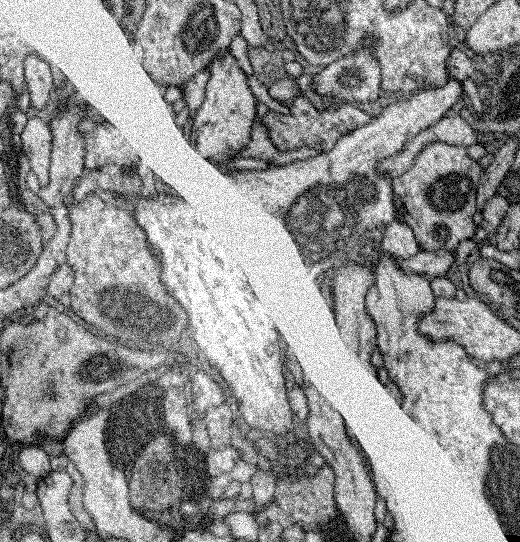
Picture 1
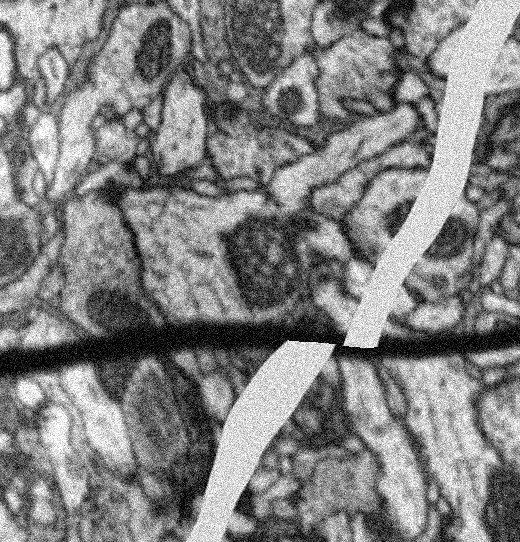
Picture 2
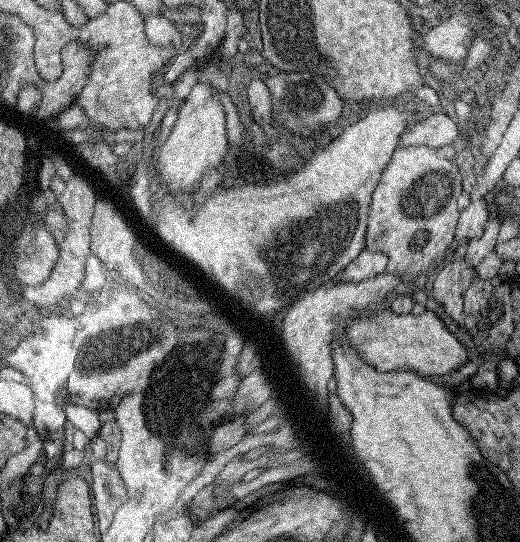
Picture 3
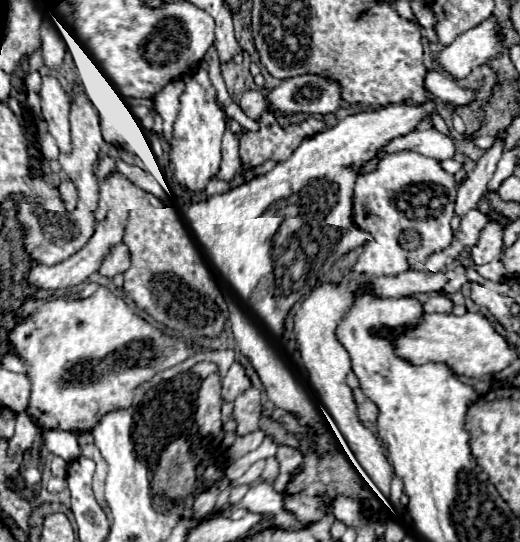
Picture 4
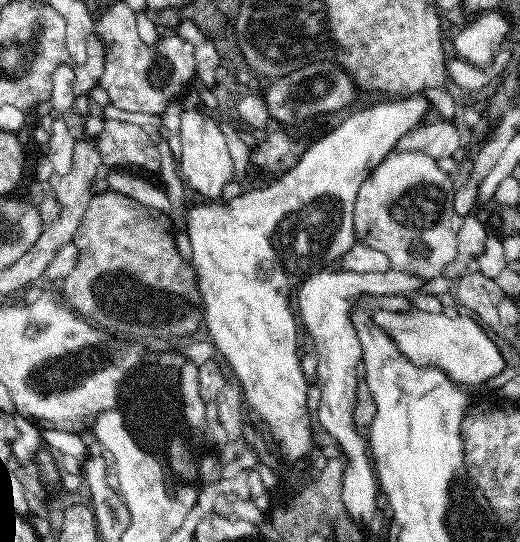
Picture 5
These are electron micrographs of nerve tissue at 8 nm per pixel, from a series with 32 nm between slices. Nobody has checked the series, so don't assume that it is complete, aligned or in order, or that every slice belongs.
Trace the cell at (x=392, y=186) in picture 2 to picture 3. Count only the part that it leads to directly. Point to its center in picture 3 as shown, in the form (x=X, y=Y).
(x=415, y=205)

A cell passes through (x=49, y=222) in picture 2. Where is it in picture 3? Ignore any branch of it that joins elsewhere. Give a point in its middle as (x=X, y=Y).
(x=57, y=224)

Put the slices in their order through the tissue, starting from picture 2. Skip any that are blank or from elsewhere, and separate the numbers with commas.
2, 1, 4, 5, 3

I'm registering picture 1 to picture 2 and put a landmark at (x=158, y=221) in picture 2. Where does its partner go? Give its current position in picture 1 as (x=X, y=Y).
(x=167, y=224)

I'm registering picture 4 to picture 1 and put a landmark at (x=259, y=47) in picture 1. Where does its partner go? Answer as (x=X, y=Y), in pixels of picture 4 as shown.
(x=231, y=58)

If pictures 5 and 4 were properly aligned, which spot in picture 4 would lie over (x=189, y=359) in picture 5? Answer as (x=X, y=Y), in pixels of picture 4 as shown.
(x=216, y=364)

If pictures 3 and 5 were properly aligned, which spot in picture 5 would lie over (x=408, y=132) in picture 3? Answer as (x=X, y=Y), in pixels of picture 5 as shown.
(x=409, y=135)

